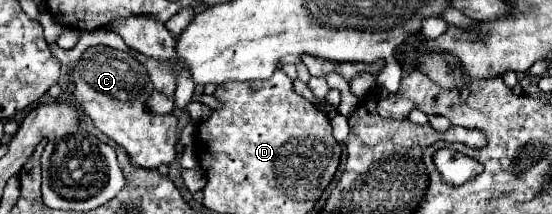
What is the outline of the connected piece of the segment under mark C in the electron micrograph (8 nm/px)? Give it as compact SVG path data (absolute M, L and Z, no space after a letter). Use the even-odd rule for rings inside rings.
M91 47L79 59L75 73L75 101L89 115L99 131L123 147L129 161L141 169L171 165L177 157L177 123L175 115L157 115L147 109L153 83L143 63L125 51L111 47Z

